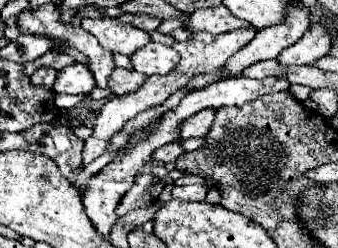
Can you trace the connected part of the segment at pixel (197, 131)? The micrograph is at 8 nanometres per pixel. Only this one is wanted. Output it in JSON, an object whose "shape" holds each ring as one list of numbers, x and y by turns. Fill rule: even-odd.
{"shape":[[203,109,195,113,191,119,179,125,179,139,189,139,189,137,205,137,209,133,209,127,213,123,213,111,215,109]]}

